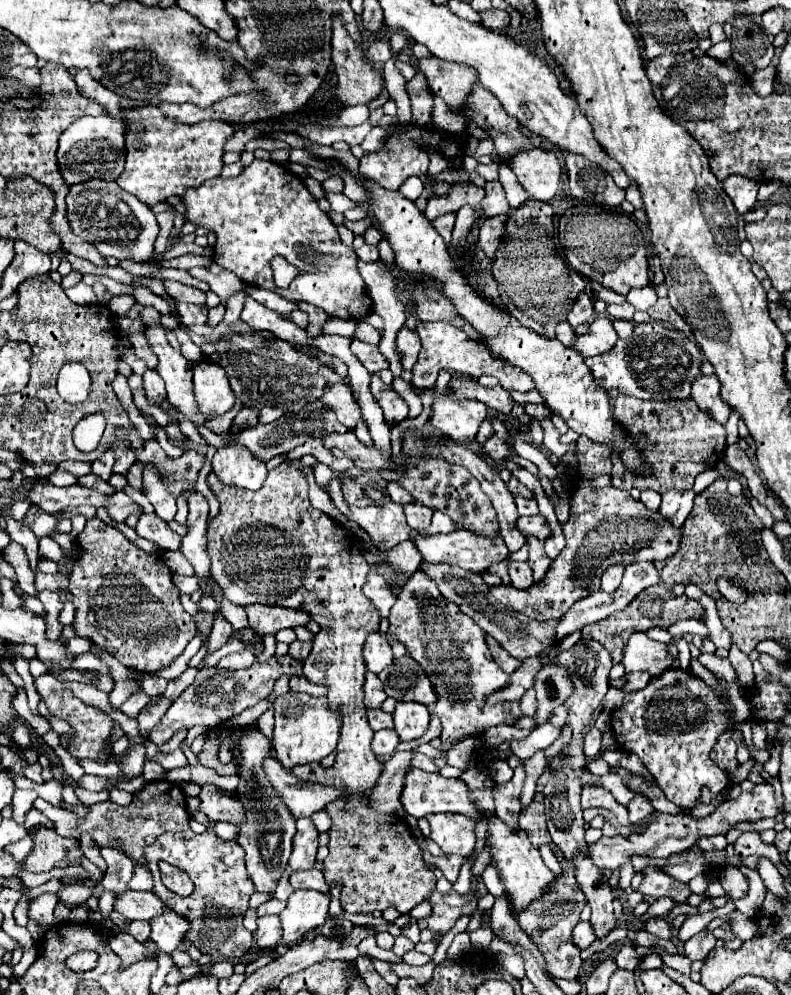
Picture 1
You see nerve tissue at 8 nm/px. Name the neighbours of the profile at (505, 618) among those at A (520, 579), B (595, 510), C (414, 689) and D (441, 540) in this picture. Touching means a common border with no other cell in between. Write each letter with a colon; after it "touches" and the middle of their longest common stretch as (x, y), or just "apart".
A: apart
B: touches (518, 611)
C: apart
D: touches (451, 565)

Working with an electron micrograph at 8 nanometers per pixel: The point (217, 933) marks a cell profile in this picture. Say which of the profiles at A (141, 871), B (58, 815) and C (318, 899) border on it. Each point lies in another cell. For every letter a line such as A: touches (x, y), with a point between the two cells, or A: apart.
A: touches (150, 874)
B: touches (157, 838)
C: apart

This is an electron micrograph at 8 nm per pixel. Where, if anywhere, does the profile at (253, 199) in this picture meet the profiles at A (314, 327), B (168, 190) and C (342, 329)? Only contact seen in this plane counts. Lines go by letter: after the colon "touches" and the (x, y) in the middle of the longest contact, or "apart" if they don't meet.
A: touches (316, 306)
B: touches (200, 185)
C: touches (343, 318)

